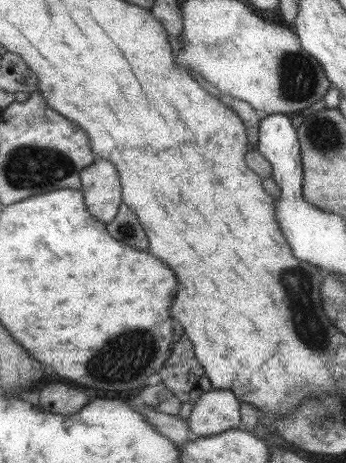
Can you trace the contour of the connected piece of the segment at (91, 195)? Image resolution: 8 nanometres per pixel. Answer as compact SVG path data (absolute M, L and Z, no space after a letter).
M99 157L81 173L86 207L101 223L111 223L122 207L122 183L117 173L111 160Z

